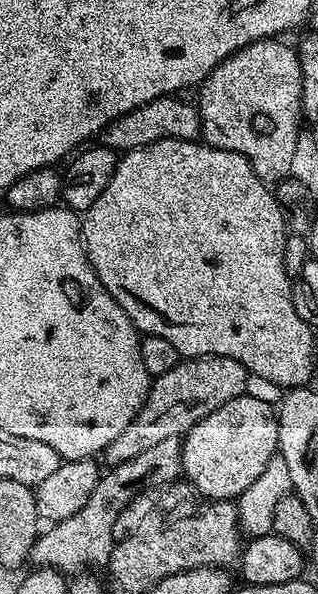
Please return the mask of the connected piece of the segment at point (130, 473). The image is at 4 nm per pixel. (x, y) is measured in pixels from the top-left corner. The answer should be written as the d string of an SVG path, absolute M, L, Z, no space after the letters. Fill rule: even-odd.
M182 438L163 440L148 452L119 466L111 466L99 477L88 502L75 515L43 529L31 548L29 561L38 568L59 570L67 576L89 571L89 566L105 567L114 547L114 525L132 499L179 481L182 474Z

